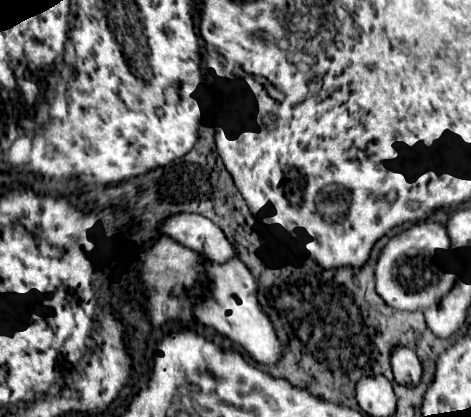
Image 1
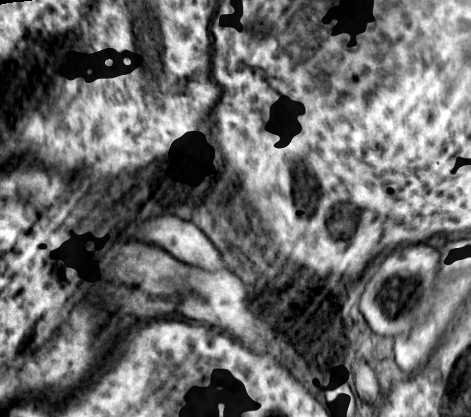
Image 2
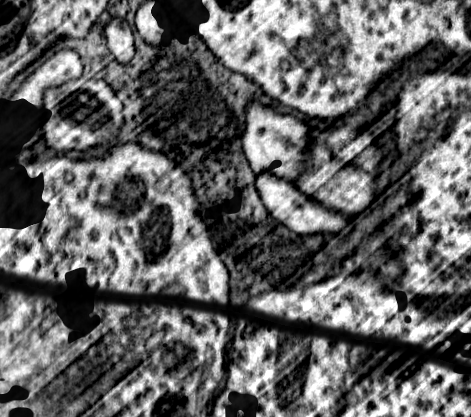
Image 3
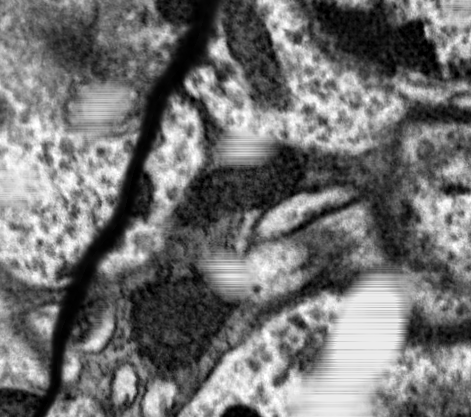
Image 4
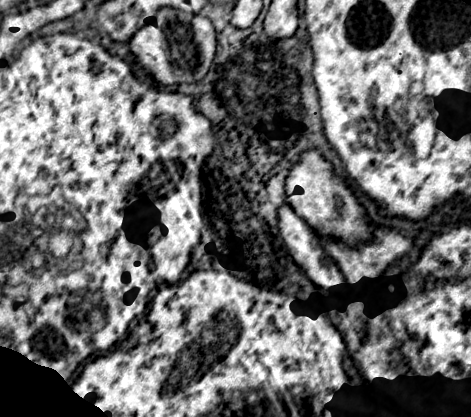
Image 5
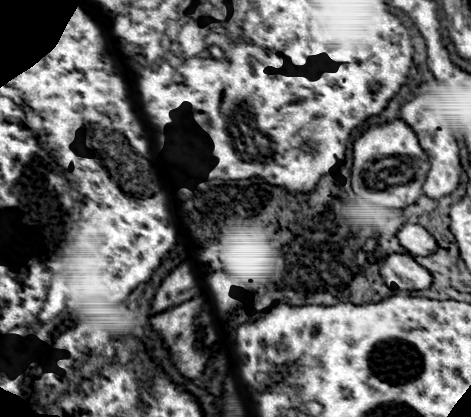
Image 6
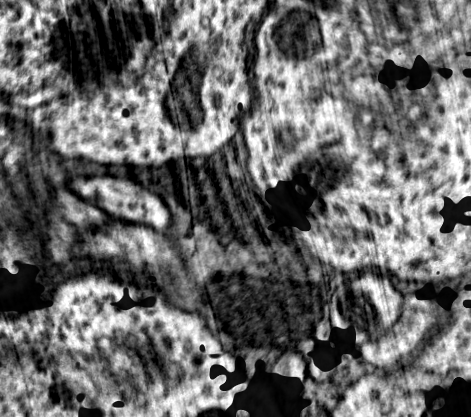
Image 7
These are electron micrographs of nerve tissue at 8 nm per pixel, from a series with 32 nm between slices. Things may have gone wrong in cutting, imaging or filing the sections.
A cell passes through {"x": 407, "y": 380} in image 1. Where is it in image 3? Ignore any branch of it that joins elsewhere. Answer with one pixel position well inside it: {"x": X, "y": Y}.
{"x": 120, "y": 42}

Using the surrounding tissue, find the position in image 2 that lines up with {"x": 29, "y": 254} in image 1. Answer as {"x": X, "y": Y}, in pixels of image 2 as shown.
{"x": 28, "y": 220}

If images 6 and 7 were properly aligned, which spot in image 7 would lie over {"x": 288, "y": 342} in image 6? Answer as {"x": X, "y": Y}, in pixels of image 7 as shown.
{"x": 175, "y": 347}

